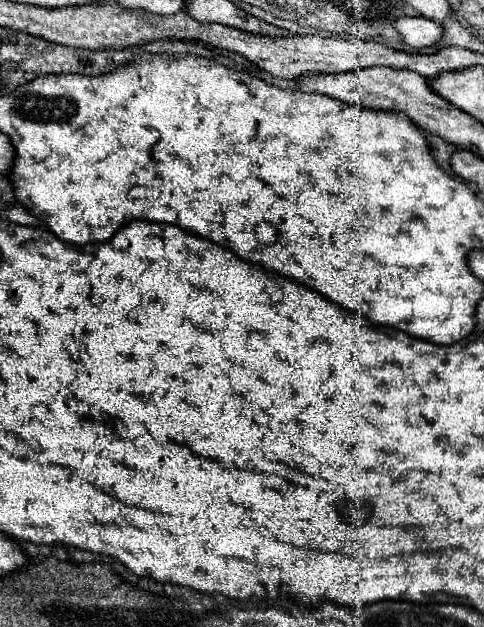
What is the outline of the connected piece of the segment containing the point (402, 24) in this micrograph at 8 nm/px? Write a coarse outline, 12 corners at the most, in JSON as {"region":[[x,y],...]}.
{"region":[[398,18],[404,44],[426,48],[442,40],[442,26],[426,18]]}

